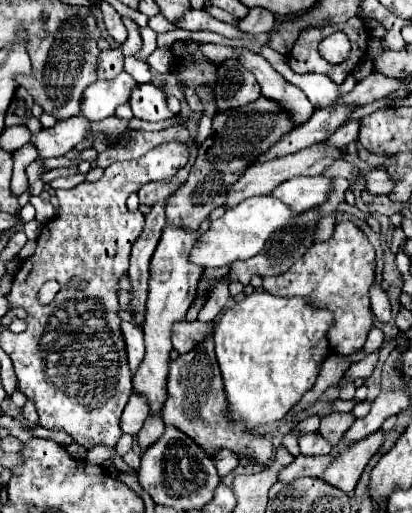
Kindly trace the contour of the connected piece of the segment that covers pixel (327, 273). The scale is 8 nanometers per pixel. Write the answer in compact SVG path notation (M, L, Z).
M341 221L335 225L335 233L329 241L309 247L287 273L263 277L263 289L275 297L301 297L307 299L307 303L319 303L317 307L331 311L333 323L327 331L329 349L339 357L349 357L363 351L367 333L373 327L373 313L367 295L373 279L375 249L355 223Z

